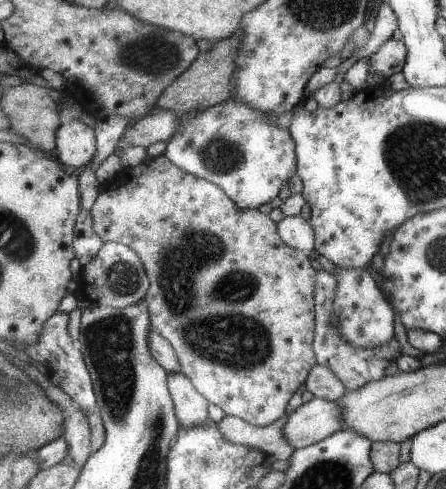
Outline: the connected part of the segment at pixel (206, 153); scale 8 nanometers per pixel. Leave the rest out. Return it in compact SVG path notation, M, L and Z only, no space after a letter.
M228 99L204 112L187 113L181 118L185 119L185 122L181 131L168 143L166 156L185 172L223 188L240 208L258 209L259 206L271 202L277 197L283 184L298 174L296 141L289 128L283 130L279 126L269 124L266 115L253 109L252 105Z

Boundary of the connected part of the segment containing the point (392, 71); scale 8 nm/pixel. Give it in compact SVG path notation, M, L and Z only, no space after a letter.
M390 39L377 53L369 56L371 73L377 73L386 78L401 73L405 69L408 55L408 47L403 40Z

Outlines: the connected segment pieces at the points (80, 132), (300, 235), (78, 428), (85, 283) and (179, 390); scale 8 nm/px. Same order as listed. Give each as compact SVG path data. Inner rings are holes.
M81 120L62 124L58 131L58 148L62 163L82 170L98 154L98 139L93 127Z
M285 216L278 222L281 239L289 246L309 254L316 250L316 233L303 216Z
M77 408L69 412L63 437L68 441L68 454L71 455L74 466L83 469L93 454L92 431L85 412Z
M105 243L99 255L84 267L75 294L88 300L92 306L108 305L119 309L146 299L150 285L144 262L134 249L122 243Z
M183 373L170 374L170 390L176 406L176 416L183 427L203 427L209 418L209 400L202 396Z

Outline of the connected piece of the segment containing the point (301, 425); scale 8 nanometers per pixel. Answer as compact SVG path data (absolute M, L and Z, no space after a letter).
M315 398L301 405L285 424L285 440L295 450L319 443L343 428L342 415L335 401Z

